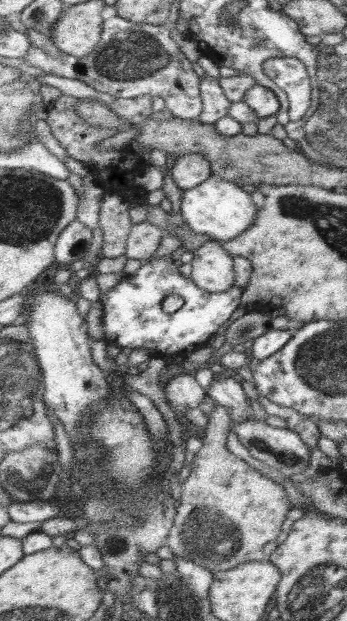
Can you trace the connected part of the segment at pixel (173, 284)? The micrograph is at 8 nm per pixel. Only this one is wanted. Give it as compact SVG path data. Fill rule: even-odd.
M170 254L162 257L152 257L148 263L143 262L142 266L134 272L127 274L116 286L100 296L99 302L103 305L104 315L102 318L102 333L110 345L128 347L128 349L146 349L150 356L161 357L166 360L172 355L188 356L193 351L206 345L210 338L216 335L217 331L230 319L234 310L240 306L242 291L250 281L252 275L252 262L236 255L234 260L234 287L228 291L209 292L198 287L189 277L184 277L178 271L178 266ZM168 295L180 295L184 299L183 306L174 313L165 313L162 310L162 301Z

